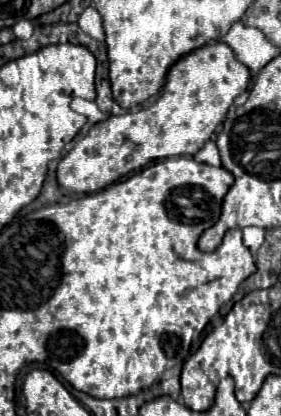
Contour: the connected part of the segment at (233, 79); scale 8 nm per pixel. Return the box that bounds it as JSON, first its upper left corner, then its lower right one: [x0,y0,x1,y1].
[57,42,249,194]

